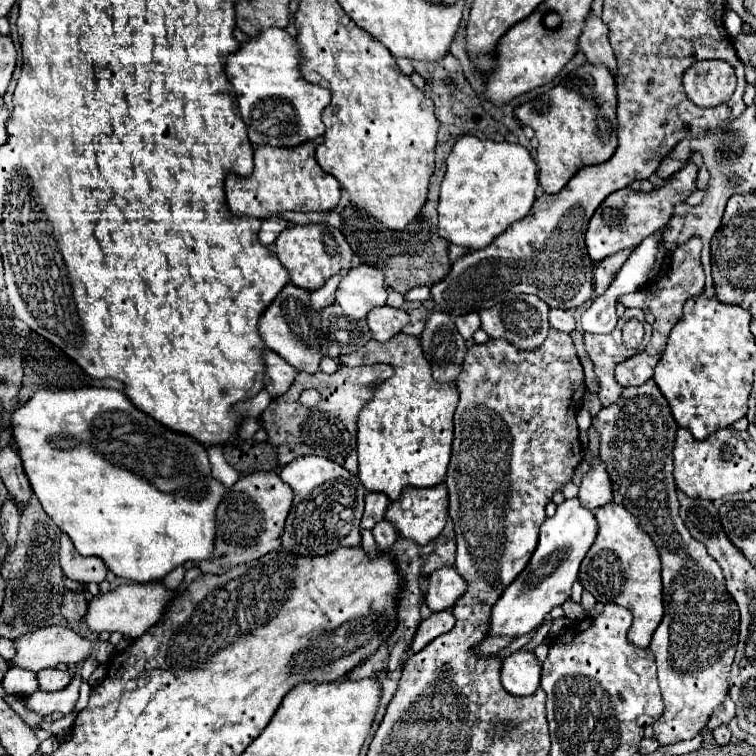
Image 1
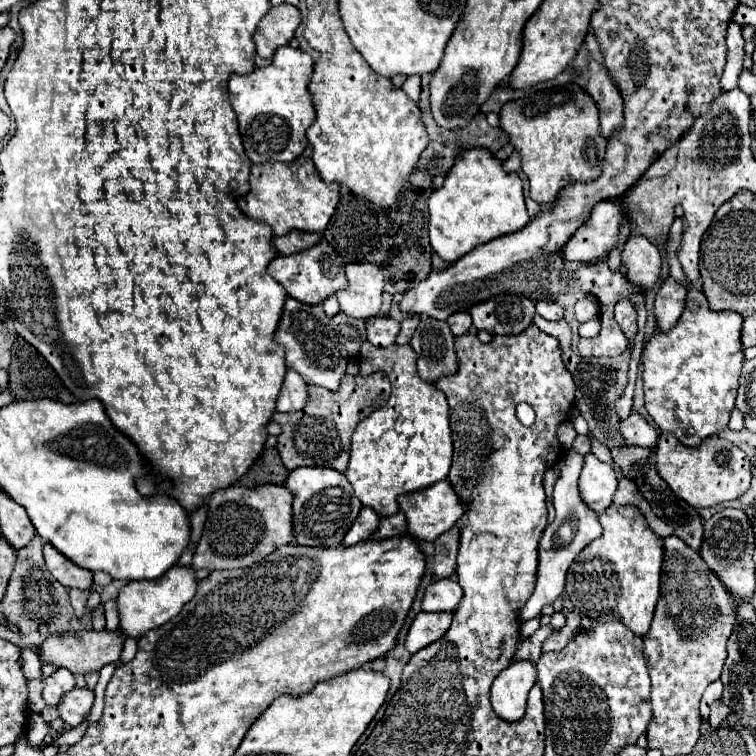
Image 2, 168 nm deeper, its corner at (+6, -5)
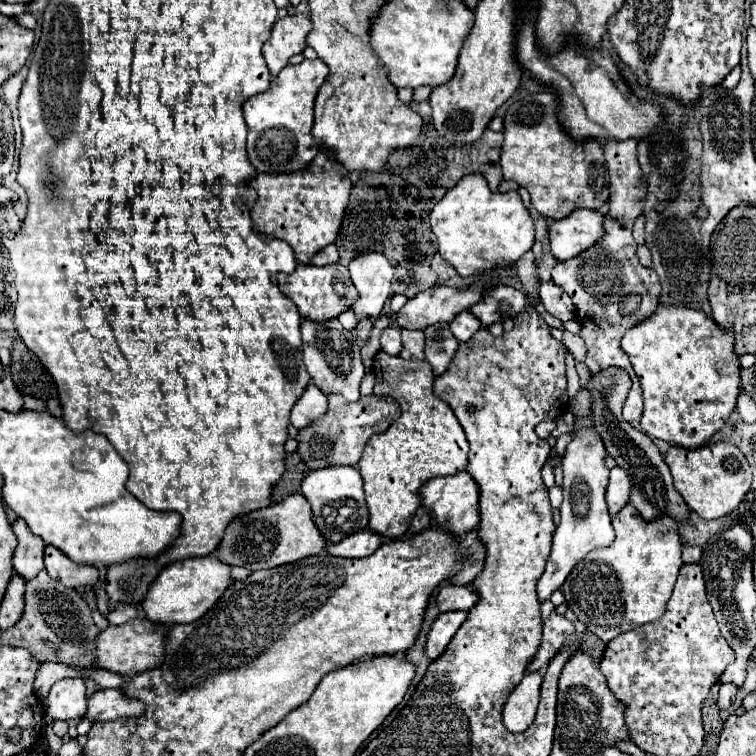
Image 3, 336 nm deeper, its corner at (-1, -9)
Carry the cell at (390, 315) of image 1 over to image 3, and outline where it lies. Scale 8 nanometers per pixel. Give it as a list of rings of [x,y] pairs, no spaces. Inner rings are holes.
[[[389,326],[381,332],[381,350],[389,356],[397,356],[401,352],[401,330],[397,326]]]

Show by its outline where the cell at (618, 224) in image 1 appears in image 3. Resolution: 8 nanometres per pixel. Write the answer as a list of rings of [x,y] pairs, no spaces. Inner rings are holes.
[[[575,210],[571,216],[549,224],[551,254],[563,262],[603,238],[603,216],[597,210]]]

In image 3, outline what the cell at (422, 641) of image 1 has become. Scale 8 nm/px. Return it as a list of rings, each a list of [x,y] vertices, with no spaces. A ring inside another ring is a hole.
[[[445,612],[433,622],[433,628],[427,638],[427,648],[425,648],[431,660],[439,658],[445,652],[447,644],[451,642],[455,632],[461,628],[465,618],[467,618],[467,612]]]

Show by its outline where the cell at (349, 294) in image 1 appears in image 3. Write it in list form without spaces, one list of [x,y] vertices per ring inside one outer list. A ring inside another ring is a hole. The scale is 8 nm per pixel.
[[[371,252],[357,256],[349,262],[349,272],[355,288],[359,290],[359,300],[353,304],[353,312],[359,318],[377,318],[383,310],[385,300],[393,294],[391,280],[393,268],[383,254]]]

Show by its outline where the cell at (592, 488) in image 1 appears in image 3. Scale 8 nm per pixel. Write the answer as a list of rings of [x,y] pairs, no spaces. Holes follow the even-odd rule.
[[[615,466],[611,470],[609,488],[607,488],[609,512],[617,514],[629,502],[629,494],[631,494],[631,480],[629,480],[629,476],[627,476],[627,472],[623,468]]]

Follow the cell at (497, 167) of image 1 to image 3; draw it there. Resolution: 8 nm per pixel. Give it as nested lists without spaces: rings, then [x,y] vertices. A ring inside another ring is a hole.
[[[481,174],[465,176],[435,204],[429,214],[431,230],[439,240],[439,254],[461,278],[495,268],[513,266],[535,242],[533,218],[517,192],[491,192]]]

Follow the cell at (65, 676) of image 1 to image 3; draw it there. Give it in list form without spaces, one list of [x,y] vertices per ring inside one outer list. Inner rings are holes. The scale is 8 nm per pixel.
[[[63,678],[51,686],[45,712],[53,720],[83,718],[87,712],[87,690],[83,678]]]

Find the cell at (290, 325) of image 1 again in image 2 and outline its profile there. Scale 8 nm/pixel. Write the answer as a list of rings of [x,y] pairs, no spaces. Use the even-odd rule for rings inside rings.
[[[286,298],[278,328],[274,332],[276,344],[284,346],[286,350],[286,366],[296,370],[306,384],[324,386],[328,390],[336,390],[340,378],[346,372],[336,372],[336,364],[340,364],[340,344],[334,338],[334,330],[330,326],[330,318],[324,314],[320,304],[300,304],[298,300]]]

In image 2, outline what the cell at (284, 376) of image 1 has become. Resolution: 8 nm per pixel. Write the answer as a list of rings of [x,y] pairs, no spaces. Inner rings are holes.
[[[288,370],[284,378],[284,388],[280,390],[280,396],[276,398],[276,410],[278,412],[292,412],[298,408],[304,408],[308,398],[306,382],[298,376],[298,372]]]

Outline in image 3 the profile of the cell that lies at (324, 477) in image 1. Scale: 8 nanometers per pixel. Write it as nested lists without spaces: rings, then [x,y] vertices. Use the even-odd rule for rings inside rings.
[[[331,466],[313,470],[301,484],[301,494],[313,508],[313,520],[329,544],[337,544],[343,538],[361,532],[369,524],[369,512],[363,498],[363,478],[355,466]]]

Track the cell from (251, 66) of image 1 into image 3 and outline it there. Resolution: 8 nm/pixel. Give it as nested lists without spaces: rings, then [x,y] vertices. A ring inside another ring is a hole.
[[[303,60],[295,66],[289,64],[277,76],[273,76],[267,92],[257,94],[243,104],[245,122],[249,126],[247,152],[257,172],[289,174],[299,172],[311,164],[315,154],[321,150],[319,142],[315,142],[311,136],[313,104],[327,74],[329,68],[321,60]]]

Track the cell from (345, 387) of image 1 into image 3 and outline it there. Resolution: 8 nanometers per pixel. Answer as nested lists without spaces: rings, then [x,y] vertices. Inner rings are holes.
[[[375,394],[361,396],[357,402],[347,402],[343,396],[329,396],[327,414],[299,432],[297,452],[311,470],[325,466],[357,466],[367,440],[377,432],[385,432],[393,424],[393,414],[393,404]]]

